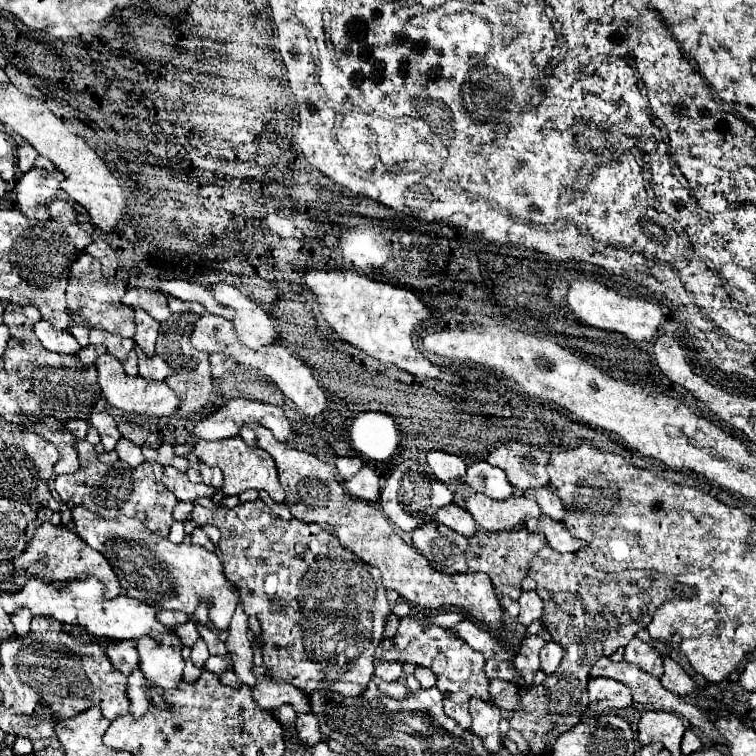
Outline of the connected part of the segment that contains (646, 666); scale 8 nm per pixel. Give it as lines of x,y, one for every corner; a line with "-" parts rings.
635,637
635,641
631,641
625,647
625,661
637,665
639,669
647,671
653,677
661,677
661,673
663,673
663,661
661,661
661,655
657,653
657,649
649,643
639,641
637,637

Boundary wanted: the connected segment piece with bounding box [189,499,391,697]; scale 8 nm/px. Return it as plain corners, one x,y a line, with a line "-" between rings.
261,499
251,501
251,503
241,503
233,509
227,507
217,507
217,509
203,509
201,505
195,505
195,509
189,515
189,521
197,523
197,527
203,525
215,525
221,531
221,539
219,539
219,549
223,555
223,565
225,565
225,575
231,583
235,583
239,587
239,595
241,595
241,605
243,611
249,617
257,617
263,629
263,661
267,665
267,669
271,671
271,679
273,681
287,681
291,685
295,685
299,691
303,691
305,695
311,695
315,691
323,691
323,693
339,693
341,697
361,697
363,691
367,689
369,681
371,681
371,673
373,673
373,653
377,649
377,645
383,639
383,629
387,623
387,615
391,611
391,605
387,601
385,595
385,587
379,579
379,571
363,561
359,561
359,557
355,557
351,551
343,549
339,545
339,539
335,535
331,535
329,531
323,531
317,523
303,523
297,519
291,521
283,521
279,519

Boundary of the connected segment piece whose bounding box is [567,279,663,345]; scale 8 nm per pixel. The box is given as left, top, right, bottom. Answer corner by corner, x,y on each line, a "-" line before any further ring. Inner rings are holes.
577,279
571,283
569,293
567,293
567,301
571,311
587,325
593,325
597,329
605,329
605,331
615,331
625,335
629,341
633,343
647,343
651,341
657,331
659,331
659,321
663,317
661,313
661,305
657,301
645,301
645,299
633,299
633,297
623,297
607,287
603,287
601,283
593,281
593,279

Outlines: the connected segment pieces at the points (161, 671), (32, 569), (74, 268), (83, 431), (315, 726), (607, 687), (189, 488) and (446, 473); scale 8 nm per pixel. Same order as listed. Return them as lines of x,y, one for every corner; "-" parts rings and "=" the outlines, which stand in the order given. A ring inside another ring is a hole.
167,633
165,637
139,637
139,667
151,685
159,685
163,689
175,689
181,683
183,675
183,643
175,633
=
49,521
41,523
35,529
35,535
29,541
27,549
19,557
13,559
13,565
15,565
15,569
23,569
41,581
63,581
63,579
71,579
77,573
85,573
89,577
99,579
105,585
105,597
109,597
109,599
117,597
119,589
121,589
111,565
107,563
107,559
99,551
89,547
77,533
69,531
63,525
55,527
=
81,251
69,269
69,283
65,289
67,311
73,315
73,325
85,325
95,329
105,329
109,333
119,333
123,337
135,335
133,309
121,303
125,285
117,279
105,279
101,273
101,263
89,253
=
67,421
65,429
71,435
75,435
77,439
85,439
85,435
87,435
87,421
=
307,713
307,715
297,715
297,735
299,735
299,741
305,743
307,747
311,745
317,745
323,735
319,731
319,723
317,723
317,717
313,713
=
605,677
589,679
587,693
589,693
589,709
595,715
601,715
613,709
623,709
633,703
631,689
615,679
605,679
=
173,467
163,469
163,483
179,501
195,501
199,497
211,497
215,493
213,487
209,487
209,485
191,483
185,473
181,473
=
437,449
427,451
427,465
431,467
433,477
443,481
443,483
463,477
463,473
467,469
467,465
457,455
451,455
451,453
445,453
445,451
437,451

